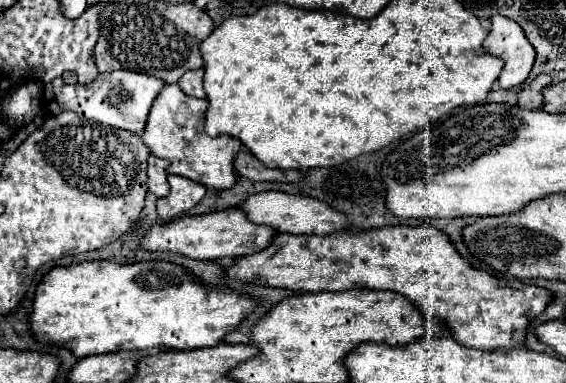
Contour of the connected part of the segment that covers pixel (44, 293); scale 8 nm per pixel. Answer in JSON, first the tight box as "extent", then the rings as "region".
{"extent":[31,261,259,357],"region":[[[81,261],[69,267],[51,269],[41,285],[37,287],[31,329],[37,339],[49,343],[63,343],[75,357],[113,353],[113,351],[133,351],[151,347],[171,347],[179,351],[201,349],[219,345],[227,333],[231,333],[249,313],[259,305],[257,299],[229,287],[203,285],[193,281],[191,271],[169,261],[139,261],[121,265],[115,261]]]}

